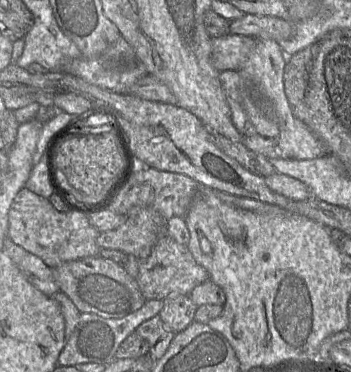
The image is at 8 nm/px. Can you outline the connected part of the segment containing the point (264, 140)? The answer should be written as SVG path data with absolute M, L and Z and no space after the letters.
M256 39L253 50L237 69L241 77L241 103L249 122L242 131L241 143L267 159L305 160L327 155L319 139L292 112L283 80L286 61L286 54L276 41Z

